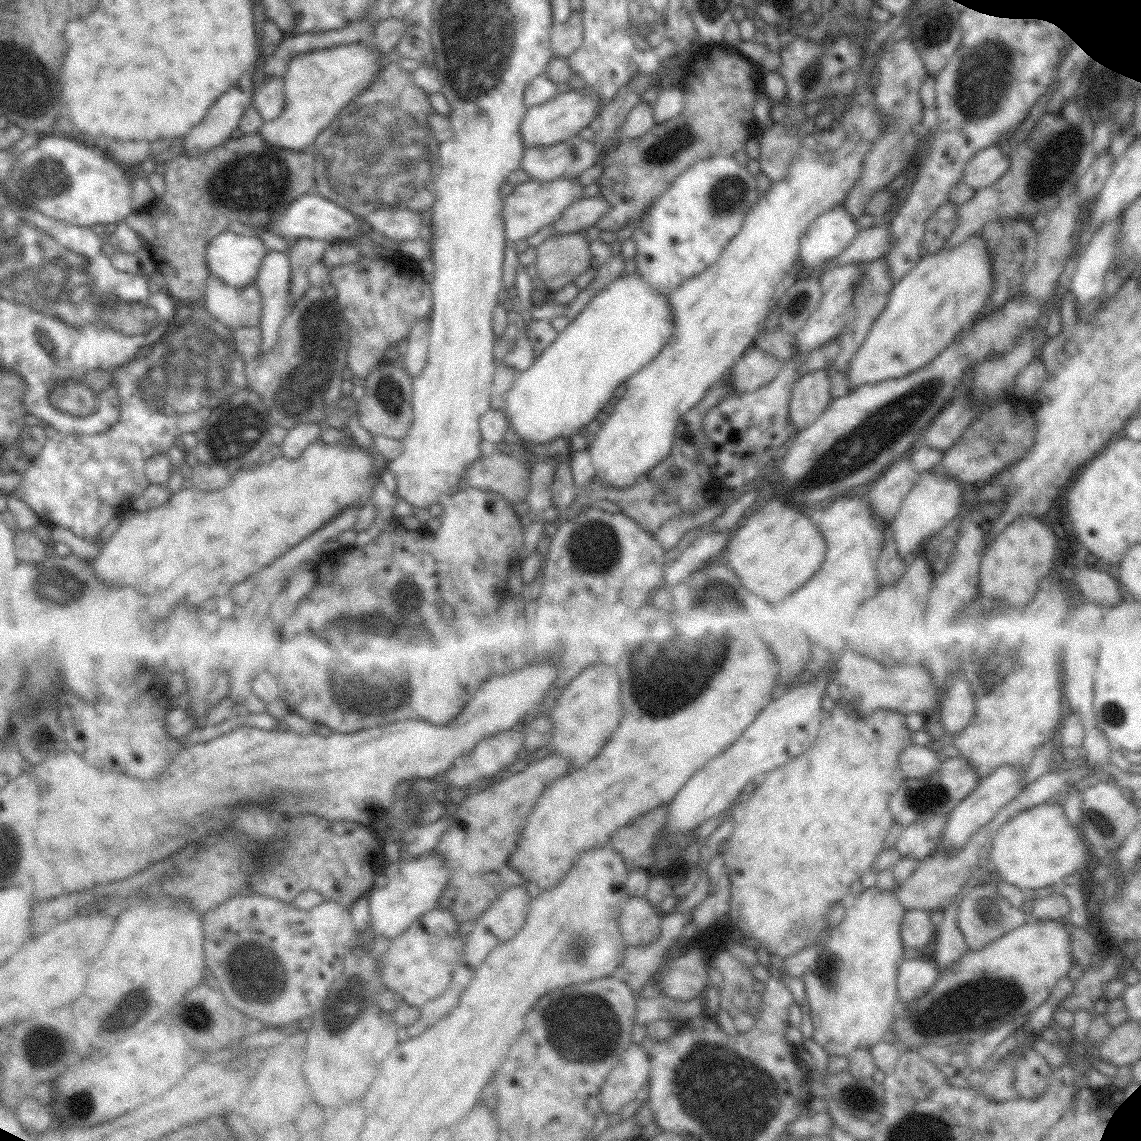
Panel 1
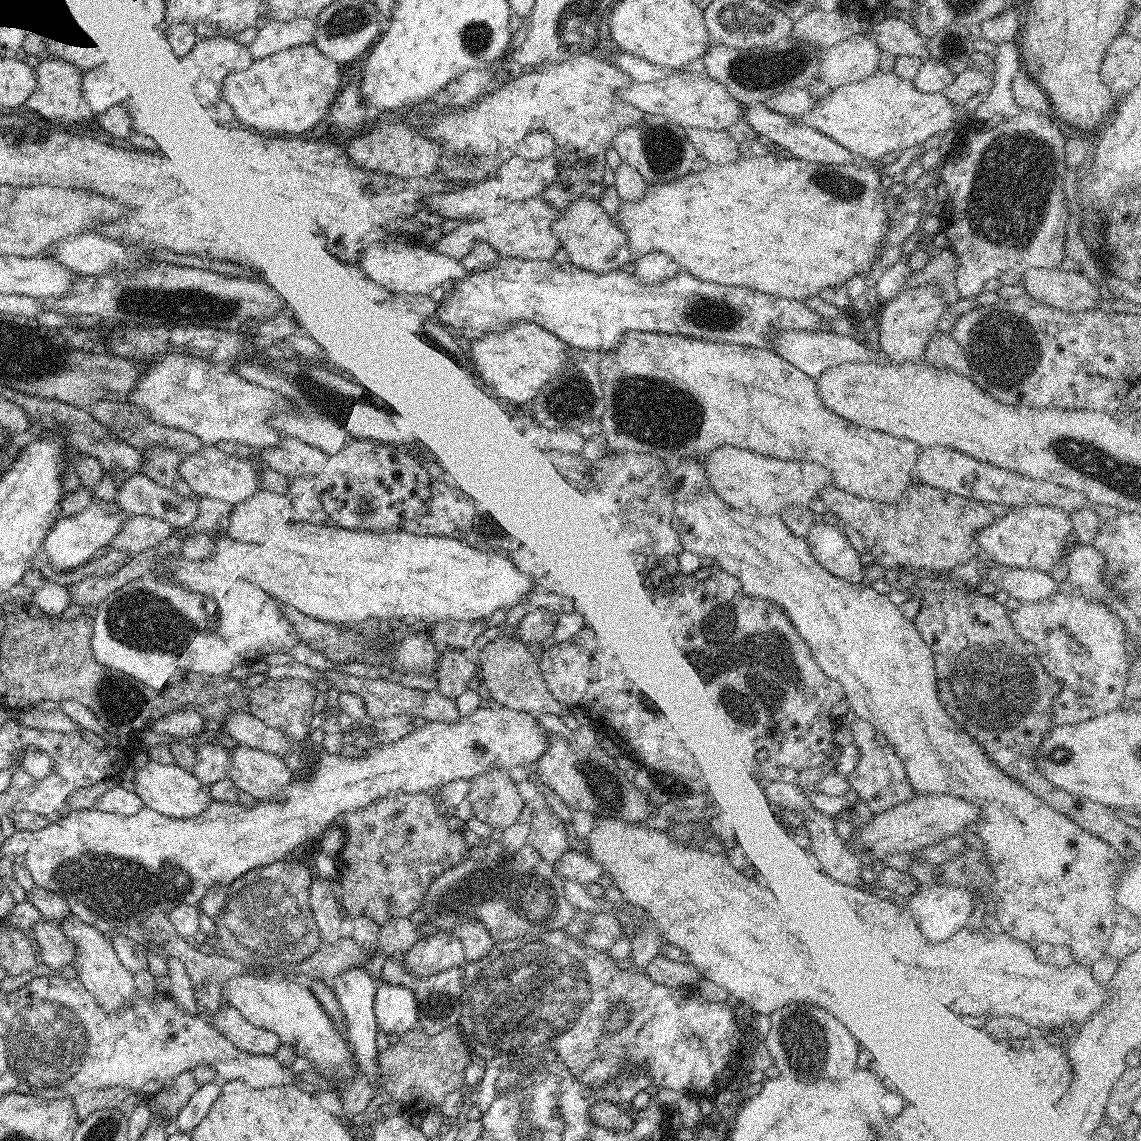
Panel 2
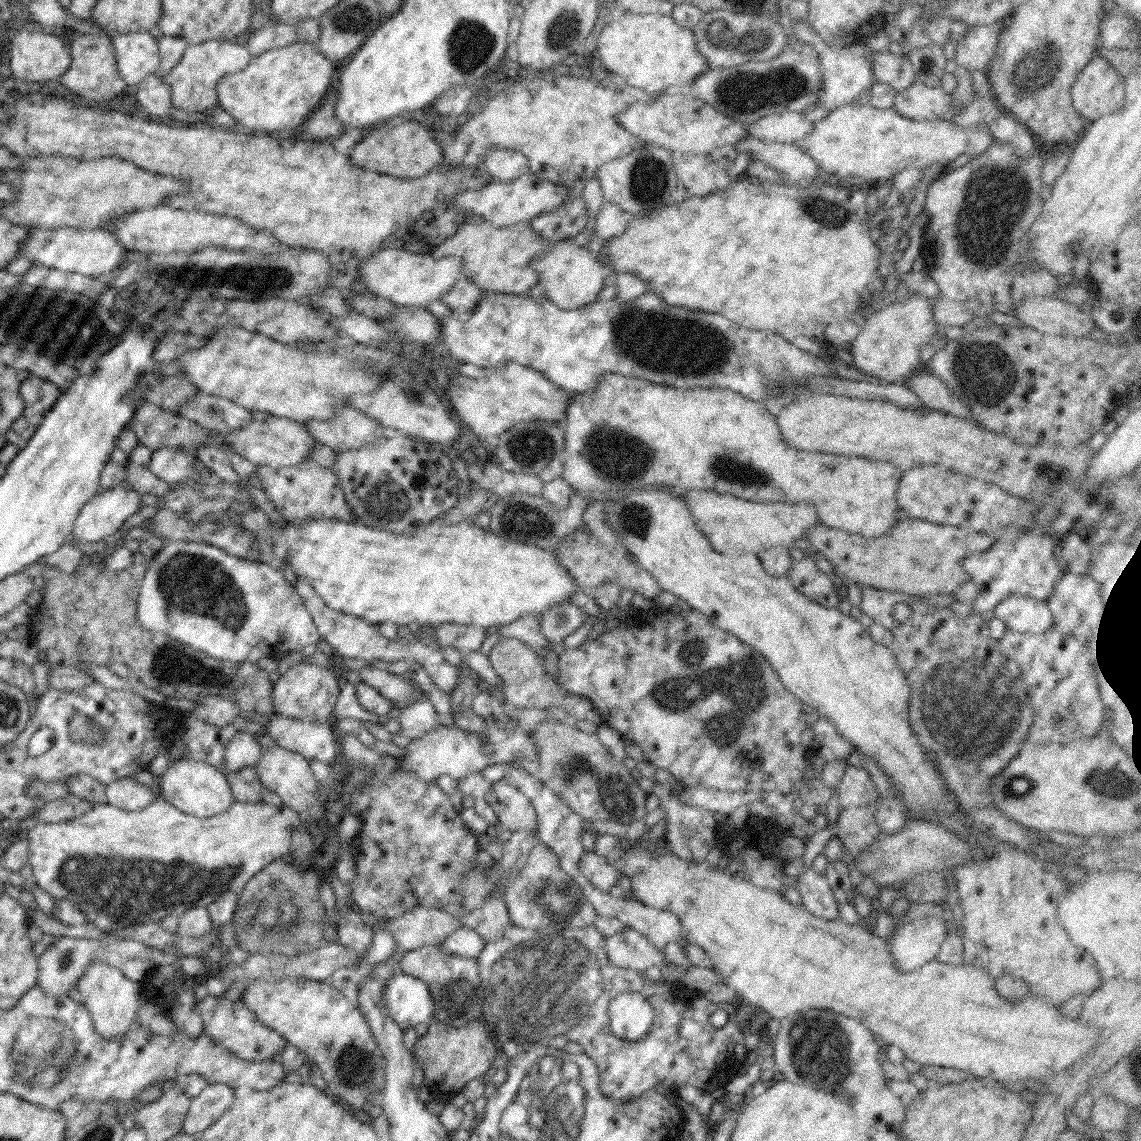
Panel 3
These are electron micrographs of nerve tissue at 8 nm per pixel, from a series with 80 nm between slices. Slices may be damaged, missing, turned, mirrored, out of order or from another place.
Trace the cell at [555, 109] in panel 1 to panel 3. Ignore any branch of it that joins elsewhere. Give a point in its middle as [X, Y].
[192, 787]

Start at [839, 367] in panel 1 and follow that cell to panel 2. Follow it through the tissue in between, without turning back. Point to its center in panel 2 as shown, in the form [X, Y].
[159, 464]

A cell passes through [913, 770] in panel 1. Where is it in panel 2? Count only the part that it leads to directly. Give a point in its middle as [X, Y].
[630, 184]

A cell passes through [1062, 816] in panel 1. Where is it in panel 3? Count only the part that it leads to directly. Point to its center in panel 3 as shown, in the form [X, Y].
[650, 51]

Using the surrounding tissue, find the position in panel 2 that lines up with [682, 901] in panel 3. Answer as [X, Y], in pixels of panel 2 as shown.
[677, 899]

